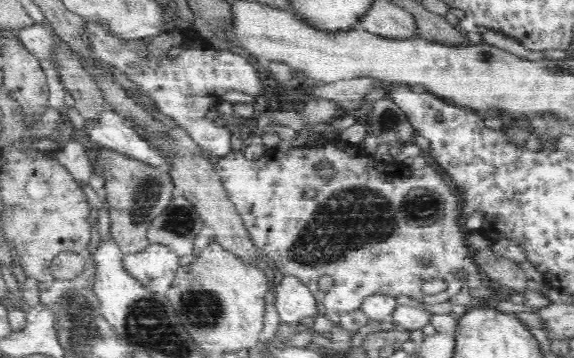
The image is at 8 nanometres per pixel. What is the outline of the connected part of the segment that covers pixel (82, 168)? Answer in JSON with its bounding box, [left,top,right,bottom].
[54,134,95,185]

